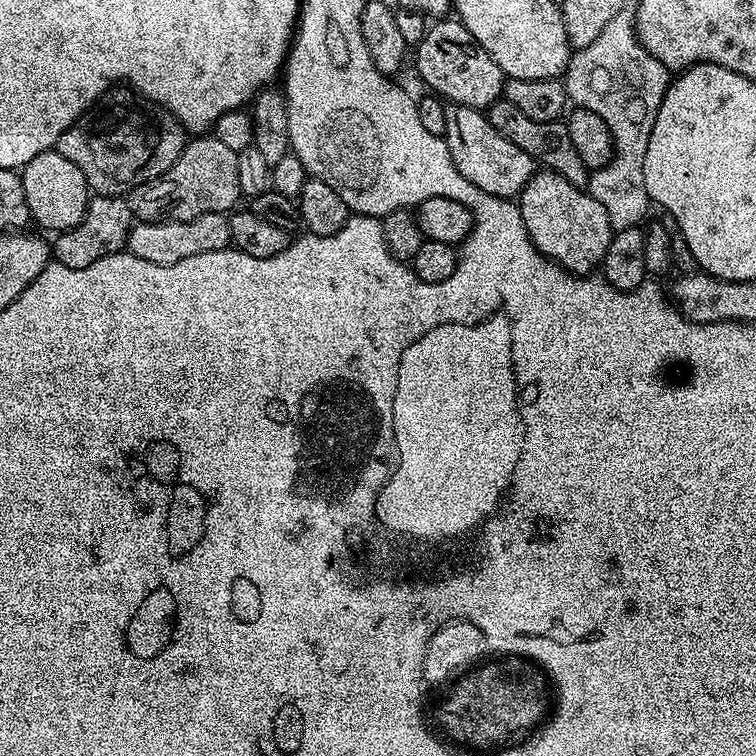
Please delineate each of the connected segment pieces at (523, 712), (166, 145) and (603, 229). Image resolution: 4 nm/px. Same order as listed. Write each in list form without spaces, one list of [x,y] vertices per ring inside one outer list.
[[[496,658],[481,663],[465,671],[448,690],[436,720],[458,743],[472,748],[496,750],[511,745],[539,729],[550,712],[549,677],[528,658]]]
[[[120,86],[109,90],[58,138],[55,151],[61,152],[86,178],[89,189],[102,196],[124,196],[139,184],[156,180],[182,154],[186,143],[186,130],[170,113],[167,108],[161,108],[153,100],[148,100],[135,90]]]
[[[537,170],[530,178],[530,182],[526,182],[526,186],[520,191],[518,203],[522,222],[526,222],[526,230],[534,246],[547,260],[555,260],[567,272],[573,274],[592,274],[603,265],[604,255],[608,253],[614,231],[605,207],[598,199],[592,197],[588,190],[566,182],[566,178],[562,178],[562,174],[557,172]]]

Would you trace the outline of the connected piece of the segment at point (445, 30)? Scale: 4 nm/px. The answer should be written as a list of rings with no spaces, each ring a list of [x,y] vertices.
[[[440,18],[425,31],[419,44],[415,45],[416,72],[429,84],[431,91],[445,101],[487,110],[495,100],[501,99],[504,71],[474,42],[474,34],[466,30],[455,18]]]

